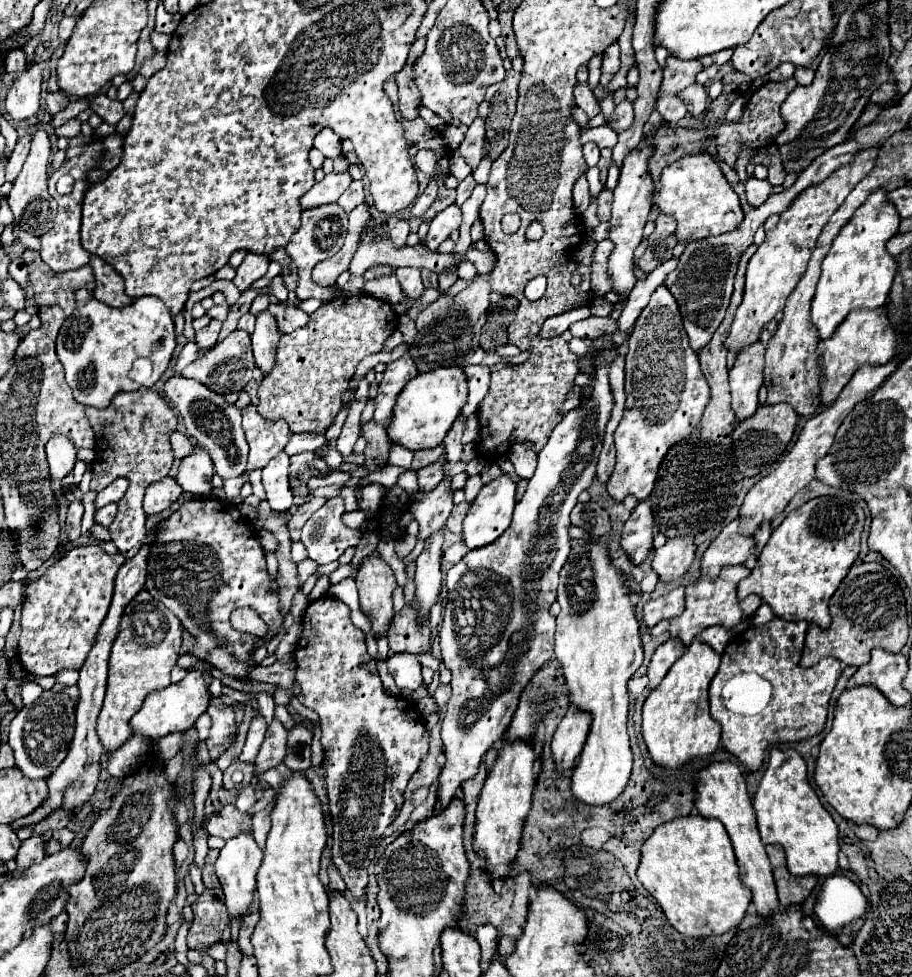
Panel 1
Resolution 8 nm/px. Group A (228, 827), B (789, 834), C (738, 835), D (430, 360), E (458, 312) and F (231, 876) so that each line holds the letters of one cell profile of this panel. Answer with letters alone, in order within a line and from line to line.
A
B
C
D E
F

